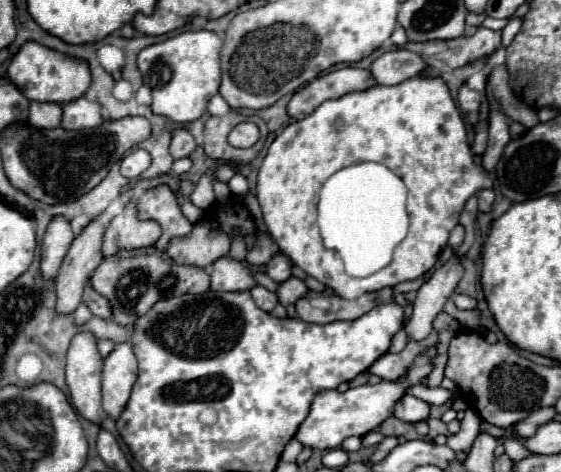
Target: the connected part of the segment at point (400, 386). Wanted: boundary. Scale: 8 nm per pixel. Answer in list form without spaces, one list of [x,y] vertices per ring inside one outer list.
[[[432,345],[424,353],[420,353],[408,367],[408,371],[392,381],[380,381],[376,385],[362,385],[362,387],[350,387],[344,393],[338,391],[322,391],[316,395],[308,417],[296,431],[296,439],[302,445],[310,445],[314,449],[336,449],[346,437],[362,437],[368,431],[382,425],[384,419],[388,419],[396,407],[396,403],[402,399],[408,387],[424,383],[424,379],[430,375],[434,367],[434,359],[438,355],[438,347]]]

